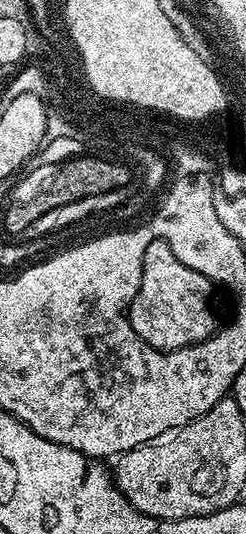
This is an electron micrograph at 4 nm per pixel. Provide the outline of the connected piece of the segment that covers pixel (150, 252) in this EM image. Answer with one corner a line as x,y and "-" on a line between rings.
150,238
142,254
137,284
127,305
130,327
147,345
159,351
176,351
207,340
218,330
217,315
209,305
213,301
214,283
185,265
169,249
164,239

